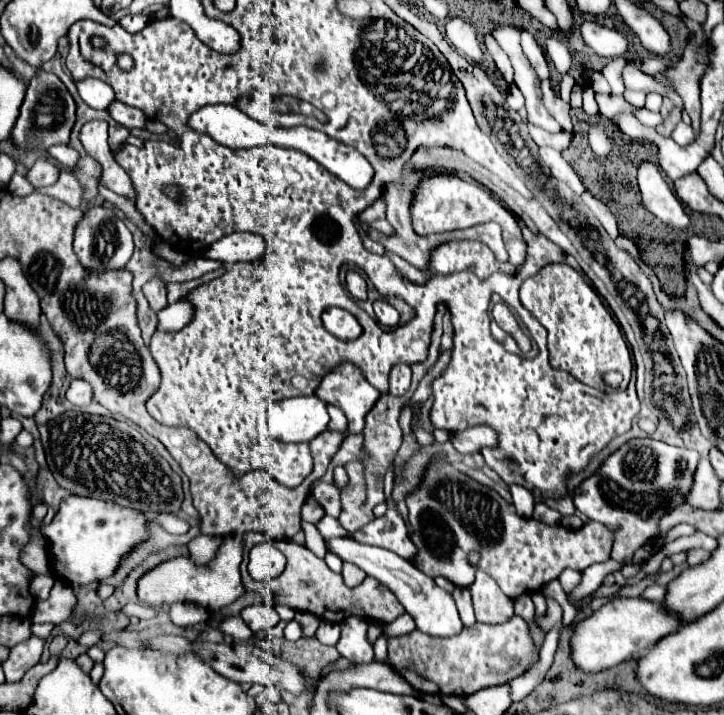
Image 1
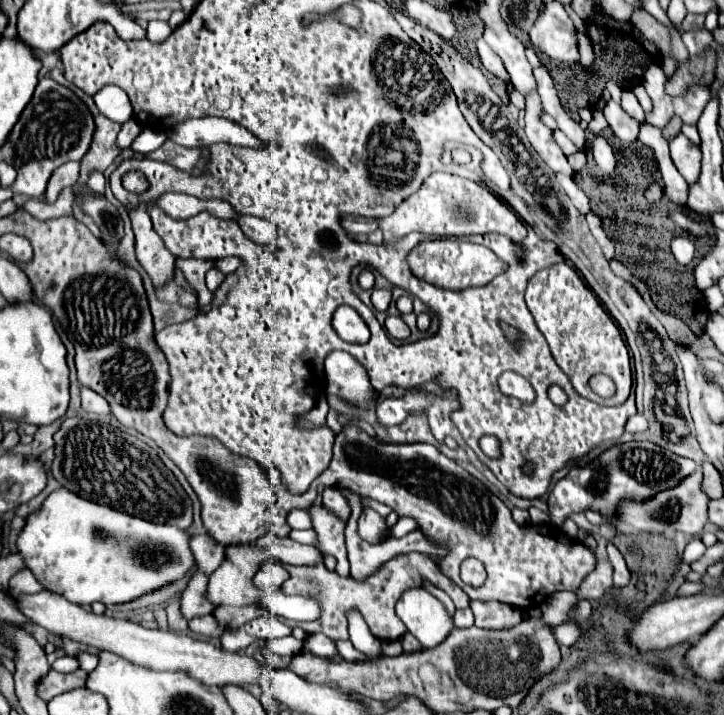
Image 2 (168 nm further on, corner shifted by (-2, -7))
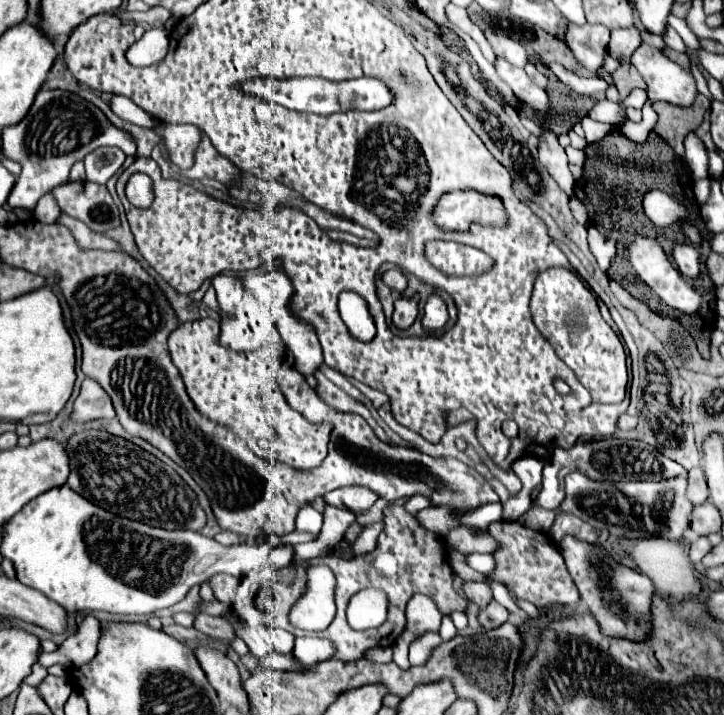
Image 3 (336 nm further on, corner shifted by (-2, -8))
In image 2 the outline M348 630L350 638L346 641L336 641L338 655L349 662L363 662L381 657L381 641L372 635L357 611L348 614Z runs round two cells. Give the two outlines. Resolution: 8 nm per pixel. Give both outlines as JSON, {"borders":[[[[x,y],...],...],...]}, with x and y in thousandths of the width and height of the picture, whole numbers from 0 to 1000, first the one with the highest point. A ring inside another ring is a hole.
{"borders":[[[[485,855],[481,859],[481,881],[482,895],[492,909],[510,917],[510,922],[526,919],[526,897],[514,888],[496,856]]],[[[485,895],[464,897],[464,905],[467,916],[472,916],[478,924],[501,926],[508,924],[510,922],[510,917],[506,917],[506,915],[501,915],[489,906]]]]}

